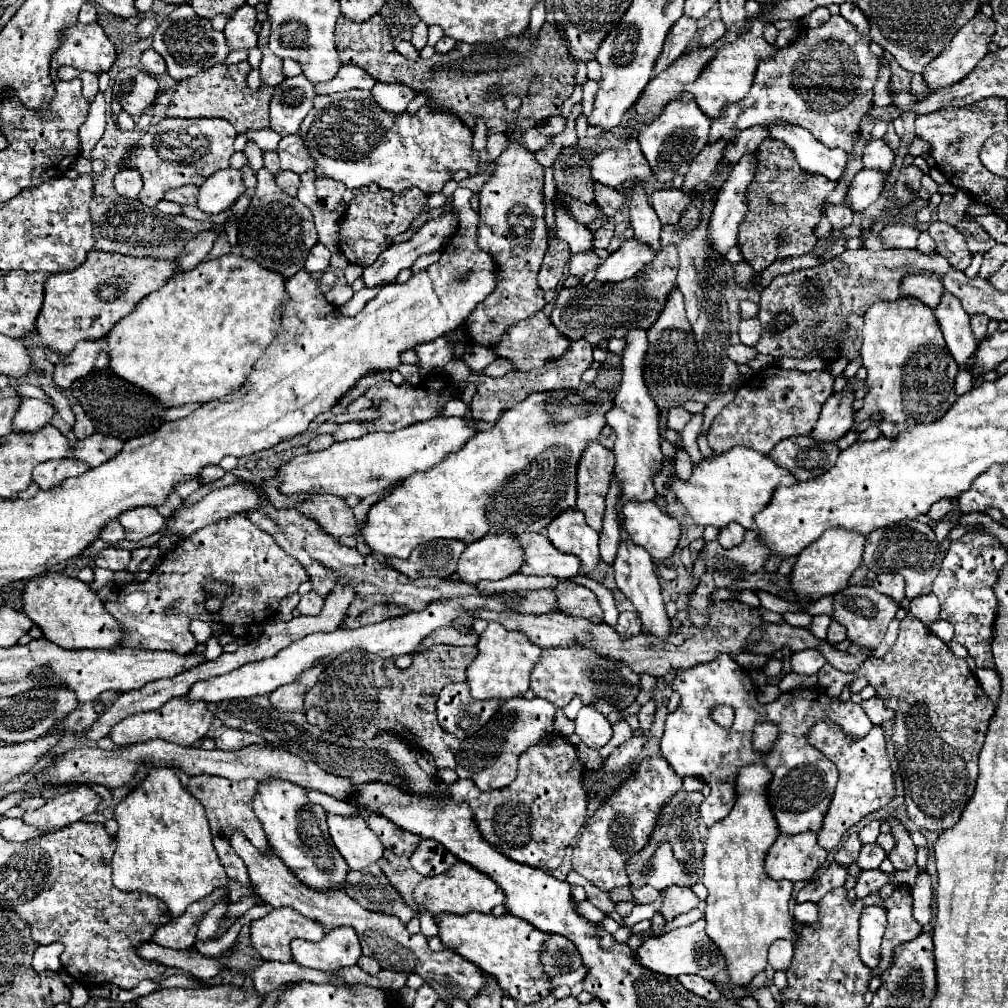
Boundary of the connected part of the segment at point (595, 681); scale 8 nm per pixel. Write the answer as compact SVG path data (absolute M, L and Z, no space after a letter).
M547 648L542 649L540 660L534 664L530 688L538 698L546 698L558 708L564 708L572 700L572 696L578 694L584 704L594 702L596 710L606 716L610 708L624 710L634 702L638 694L638 674L630 672L630 668L614 660L594 658L590 652L580 648Z

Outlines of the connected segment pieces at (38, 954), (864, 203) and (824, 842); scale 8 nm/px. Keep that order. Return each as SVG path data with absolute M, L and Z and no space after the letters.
M60 942L38 946L34 952L34 960L32 960L34 972L46 972L46 970L58 972L62 968L62 964L60 964L62 950L64 950L64 946Z
M868 168L860 170L848 188L844 204L852 212L864 212L882 194L882 190L886 186L886 178L888 176L882 172L874 172Z
M820 720L812 732L808 734L810 744L816 744L818 750L822 750L838 768L840 778L832 796L832 802L828 806L828 812L824 816L824 826L818 832L818 844L824 850L834 850L844 832L858 824L866 814L876 812L880 806L888 804L894 796L894 778L892 778L892 768L890 760L886 756L886 740L884 732L880 726L874 726L864 738L858 738L856 742L850 742L844 732L826 720Z

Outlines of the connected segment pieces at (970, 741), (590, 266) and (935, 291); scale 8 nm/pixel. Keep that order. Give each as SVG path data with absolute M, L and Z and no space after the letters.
M906 616L900 620L900 634L894 646L888 650L884 658L866 660L856 672L840 672L826 664L818 672L818 688L826 692L830 698L838 698L844 686L854 682L858 676L866 676L868 684L876 688L876 696L882 698L884 706L894 710L894 726L892 726L892 744L896 750L898 772L904 780L906 790L906 812L910 820L960 820L960 814L968 800L974 794L978 780L978 754L984 744L984 734L988 728L988 720L994 714L994 704L968 670L966 660L956 658L950 648L936 638L928 626L914 618Z
M590 250L590 252L580 252L580 254L574 254L570 258L570 274L576 276L576 278L582 278L586 272L594 270L596 266L600 264L600 258Z
M908 274L900 286L900 296L916 298L928 308L934 308L938 304L942 292L944 288L938 276L935 275Z

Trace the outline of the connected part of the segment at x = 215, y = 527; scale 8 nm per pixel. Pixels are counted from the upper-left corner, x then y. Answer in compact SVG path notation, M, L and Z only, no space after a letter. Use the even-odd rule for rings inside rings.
M234 514L180 540L164 554L160 566L154 566L148 580L134 580L126 588L120 588L118 600L106 602L106 610L126 628L130 636L126 646L188 654L196 648L196 640L188 630L190 620L220 620L228 626L260 624L274 618L280 600L294 594L306 580L308 576L302 564L282 552L268 532L256 528L244 514ZM206 576L234 586L234 592L224 600L218 612L206 610Z

